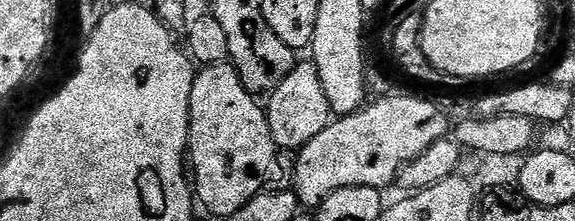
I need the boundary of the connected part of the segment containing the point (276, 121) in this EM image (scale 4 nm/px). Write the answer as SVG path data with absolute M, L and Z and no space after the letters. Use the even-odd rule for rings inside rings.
M310 61L296 62L294 69L277 85L265 103L269 133L273 137L276 148L283 147L290 153L298 152L317 133L321 133L333 121L333 112L329 105L329 97L325 97L325 85L321 81L321 73L317 73L315 64Z

